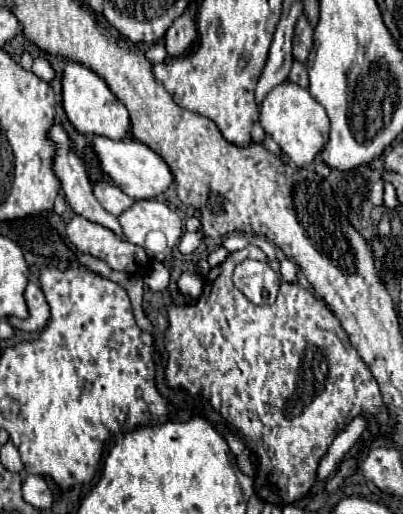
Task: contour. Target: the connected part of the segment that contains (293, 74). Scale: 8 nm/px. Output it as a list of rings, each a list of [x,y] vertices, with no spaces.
[[[293,62],[293,68],[289,72],[289,82],[299,84],[301,88],[309,86],[309,78],[307,78],[307,68],[301,62]]]

